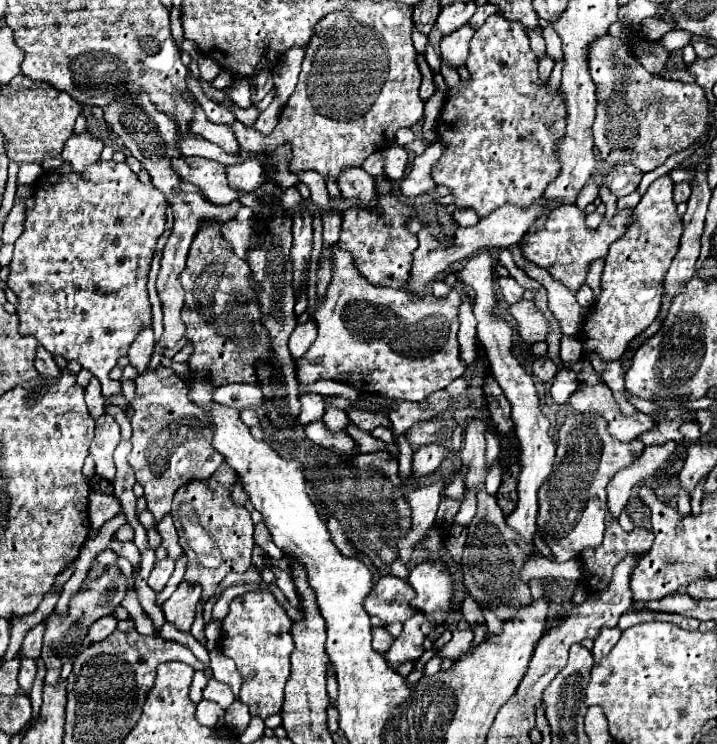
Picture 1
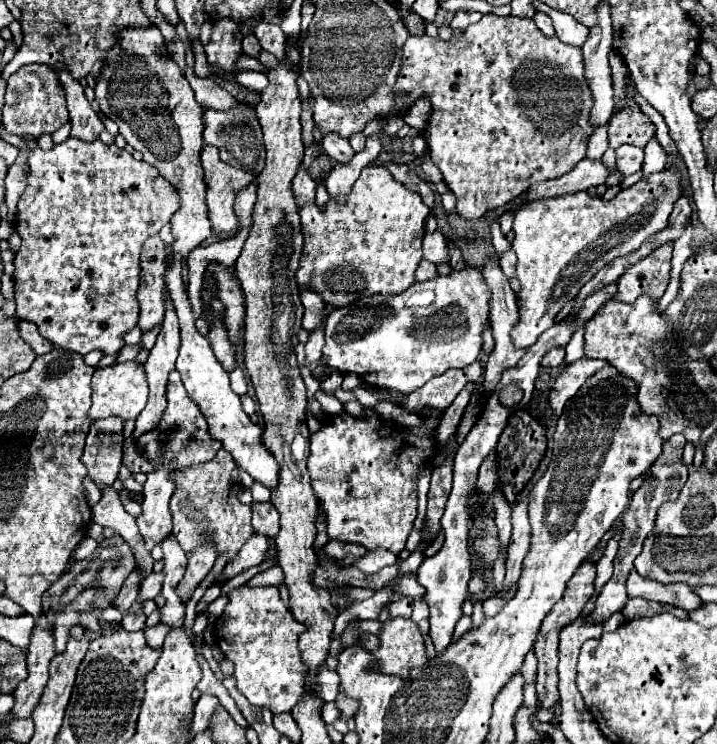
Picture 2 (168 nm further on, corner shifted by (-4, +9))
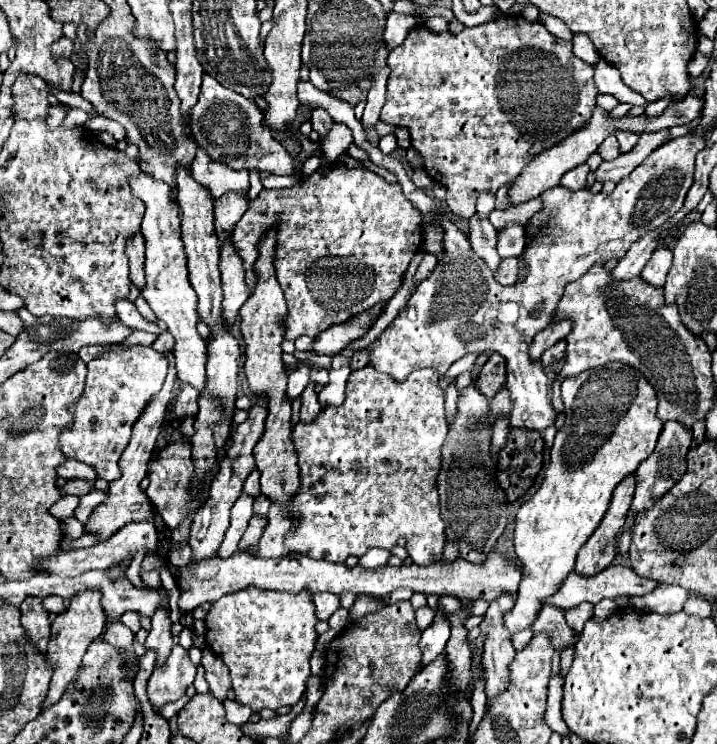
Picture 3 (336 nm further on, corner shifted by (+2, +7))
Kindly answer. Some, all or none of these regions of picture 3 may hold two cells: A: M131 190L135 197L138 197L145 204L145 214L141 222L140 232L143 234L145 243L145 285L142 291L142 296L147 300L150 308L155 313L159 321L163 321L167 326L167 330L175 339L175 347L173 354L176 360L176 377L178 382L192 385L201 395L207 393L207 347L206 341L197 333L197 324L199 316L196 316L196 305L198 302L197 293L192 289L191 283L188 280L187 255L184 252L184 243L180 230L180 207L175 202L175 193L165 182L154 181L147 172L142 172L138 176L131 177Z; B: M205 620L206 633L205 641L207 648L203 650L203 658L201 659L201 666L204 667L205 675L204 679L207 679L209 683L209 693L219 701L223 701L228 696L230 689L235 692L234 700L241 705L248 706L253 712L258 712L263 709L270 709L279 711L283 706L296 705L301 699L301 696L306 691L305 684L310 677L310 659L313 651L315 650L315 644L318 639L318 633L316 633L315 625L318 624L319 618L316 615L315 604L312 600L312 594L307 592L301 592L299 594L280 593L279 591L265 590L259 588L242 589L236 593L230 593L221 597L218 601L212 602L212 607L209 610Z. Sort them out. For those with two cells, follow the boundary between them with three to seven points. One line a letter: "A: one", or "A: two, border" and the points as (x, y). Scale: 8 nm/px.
A: one
B: two, border (207, 648), (228, 669), (231, 688)

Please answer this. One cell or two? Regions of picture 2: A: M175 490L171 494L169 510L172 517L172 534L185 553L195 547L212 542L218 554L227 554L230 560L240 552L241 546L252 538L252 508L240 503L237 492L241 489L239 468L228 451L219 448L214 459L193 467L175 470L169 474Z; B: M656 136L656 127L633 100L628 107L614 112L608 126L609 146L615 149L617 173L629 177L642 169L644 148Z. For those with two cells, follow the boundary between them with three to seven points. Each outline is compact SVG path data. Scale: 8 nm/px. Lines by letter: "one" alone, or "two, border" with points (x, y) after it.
A: one
B: two, border (643, 148), (624, 143), (615, 149)

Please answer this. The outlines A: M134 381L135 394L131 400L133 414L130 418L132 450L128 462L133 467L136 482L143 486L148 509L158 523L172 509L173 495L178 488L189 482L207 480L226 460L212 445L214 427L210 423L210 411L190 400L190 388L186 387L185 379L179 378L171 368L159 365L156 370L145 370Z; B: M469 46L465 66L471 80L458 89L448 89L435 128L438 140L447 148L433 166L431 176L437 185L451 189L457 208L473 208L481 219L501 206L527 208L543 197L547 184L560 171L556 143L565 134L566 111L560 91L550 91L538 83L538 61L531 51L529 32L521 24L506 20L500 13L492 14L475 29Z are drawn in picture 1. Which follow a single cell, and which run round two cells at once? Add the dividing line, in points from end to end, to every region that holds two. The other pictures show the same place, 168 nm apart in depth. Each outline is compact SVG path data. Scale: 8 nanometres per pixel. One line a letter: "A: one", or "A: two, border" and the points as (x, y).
A: one
B: one

